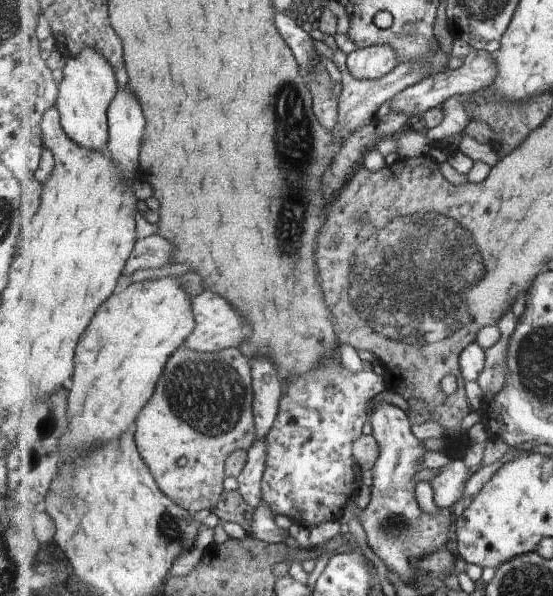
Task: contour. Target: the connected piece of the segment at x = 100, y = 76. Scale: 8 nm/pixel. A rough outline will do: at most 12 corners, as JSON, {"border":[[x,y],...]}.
{"border":[[101,50],[56,62],[56,106],[83,148],[107,149],[119,86]]}

